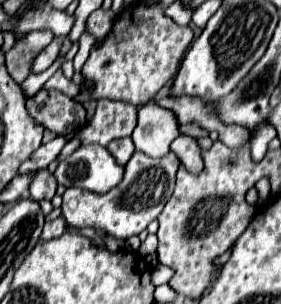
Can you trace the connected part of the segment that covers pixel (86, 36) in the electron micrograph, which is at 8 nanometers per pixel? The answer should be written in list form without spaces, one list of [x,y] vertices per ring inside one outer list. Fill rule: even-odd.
[[[84,32],[84,34],[80,36],[80,50],[78,50],[76,58],[74,58],[74,70],[76,70],[76,72],[82,70],[86,58],[90,56],[90,52],[92,52],[92,48],[94,48],[94,44],[98,46],[100,40],[104,40],[104,38],[96,38],[96,36],[92,36],[90,32]]]

